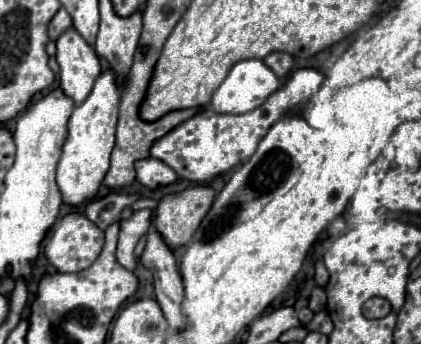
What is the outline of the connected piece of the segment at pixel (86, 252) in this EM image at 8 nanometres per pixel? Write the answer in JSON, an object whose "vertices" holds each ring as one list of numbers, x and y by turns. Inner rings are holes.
{"vertices":[[78,211,68,213,62,219,58,219,54,223,54,227,50,227,50,231,46,233,46,239,42,241,42,249,44,249,46,259,60,273,84,271,86,267,90,267,94,263,94,259,98,259,102,245,104,245,104,231,96,223,90,223,90,219,86,219,86,215,78,213]]}

